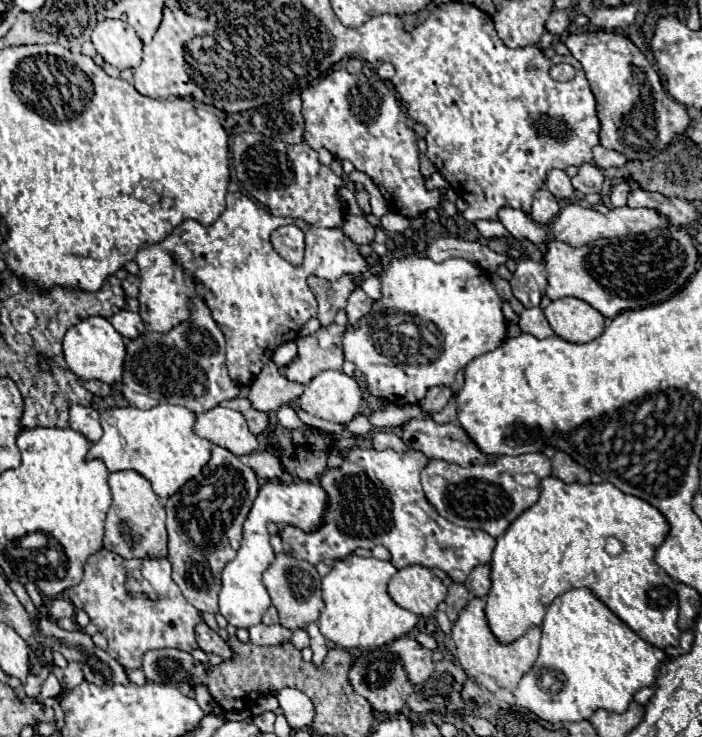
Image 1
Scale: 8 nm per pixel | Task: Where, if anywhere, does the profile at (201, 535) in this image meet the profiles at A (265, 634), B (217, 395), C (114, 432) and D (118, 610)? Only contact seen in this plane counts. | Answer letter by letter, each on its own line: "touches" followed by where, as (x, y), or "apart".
A: apart
B: apart
C: touches (192, 478)
D: touches (179, 588)

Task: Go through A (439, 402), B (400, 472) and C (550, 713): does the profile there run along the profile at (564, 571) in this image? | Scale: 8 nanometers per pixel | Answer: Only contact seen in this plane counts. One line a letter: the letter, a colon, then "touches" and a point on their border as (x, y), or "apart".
A: apart
B: touches (493, 551)
C: touches (608, 607)

